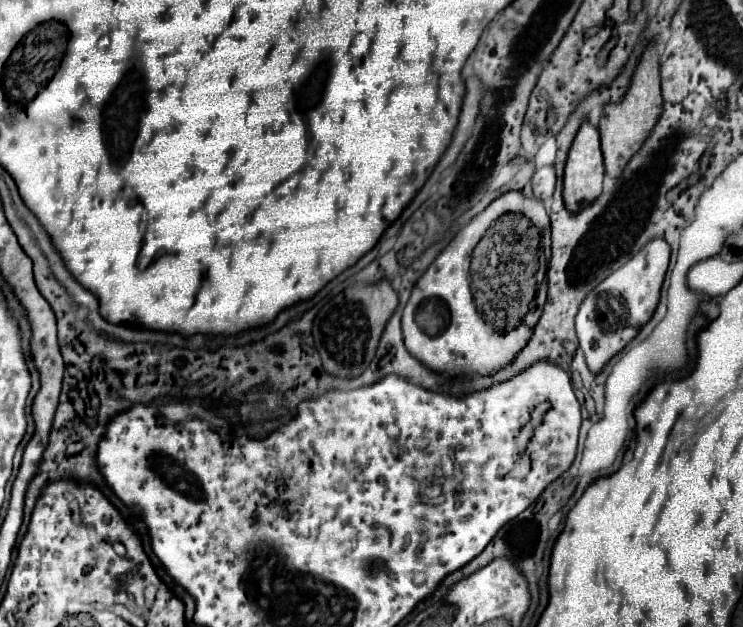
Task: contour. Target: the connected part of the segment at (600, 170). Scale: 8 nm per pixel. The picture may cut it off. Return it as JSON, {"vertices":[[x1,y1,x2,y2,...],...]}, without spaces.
{"vertices":[[584,120,578,128,578,134,574,136,574,142,568,152,568,162,564,168,564,204,566,204,566,208,570,208,570,212,576,212,578,208,596,200,596,196,602,192,602,176,604,176,604,162,602,162,602,152,600,152,598,130,588,120]]}

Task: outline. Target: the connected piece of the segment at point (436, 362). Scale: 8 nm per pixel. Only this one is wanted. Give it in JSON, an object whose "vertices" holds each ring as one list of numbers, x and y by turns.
{"vertices":[[522,190,502,192,456,232,456,236,434,258,434,262,426,268,426,272,418,278,418,282,412,288,412,294,402,312,404,342,408,352,414,358,428,364,434,372,438,370,446,374,494,374,504,364,508,364,520,348,524,348,526,340,532,334,532,328,536,326,542,314,542,310,528,310,528,314,522,320,522,328,516,326,510,332,496,332,492,324,484,322,484,318,478,314,474,306,468,282,470,254,482,238,482,234,486,232,486,228,506,212,526,214,540,232,546,232,550,226,548,212,542,200,526,196]]}

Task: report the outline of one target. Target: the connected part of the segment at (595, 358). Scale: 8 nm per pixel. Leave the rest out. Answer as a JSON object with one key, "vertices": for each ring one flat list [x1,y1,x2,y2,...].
{"vertices":[[654,238,620,270,612,272,608,280,602,280,598,284,598,292,588,292,576,314,576,336,580,340,580,348,584,350,586,364,592,372,600,372,602,366,638,334,640,326,644,326,652,318,668,262,670,246,662,238]]}

